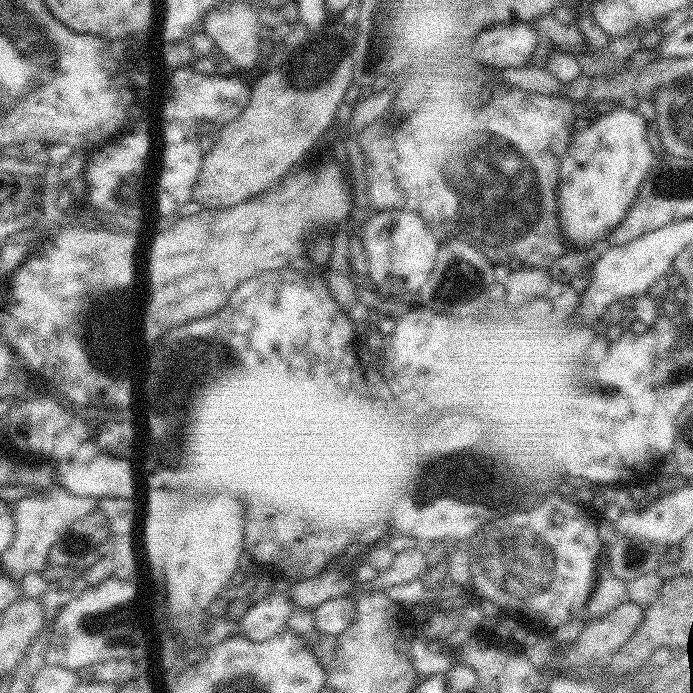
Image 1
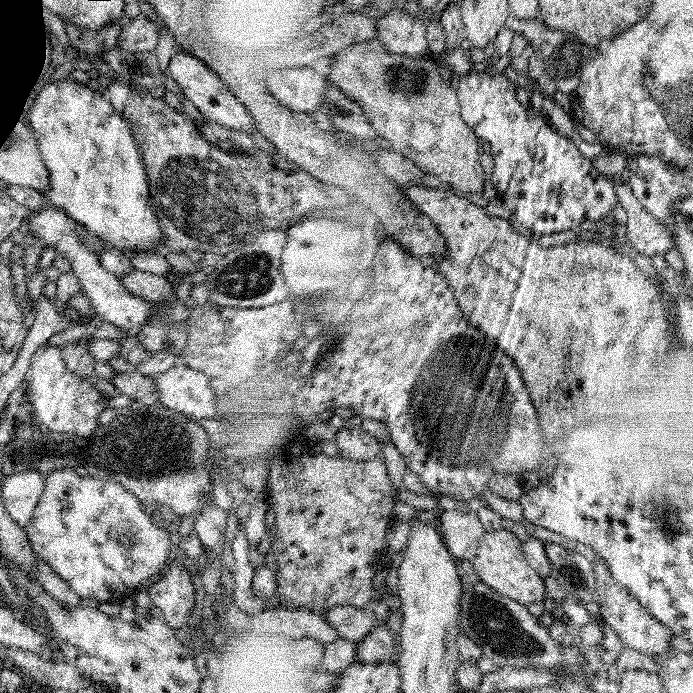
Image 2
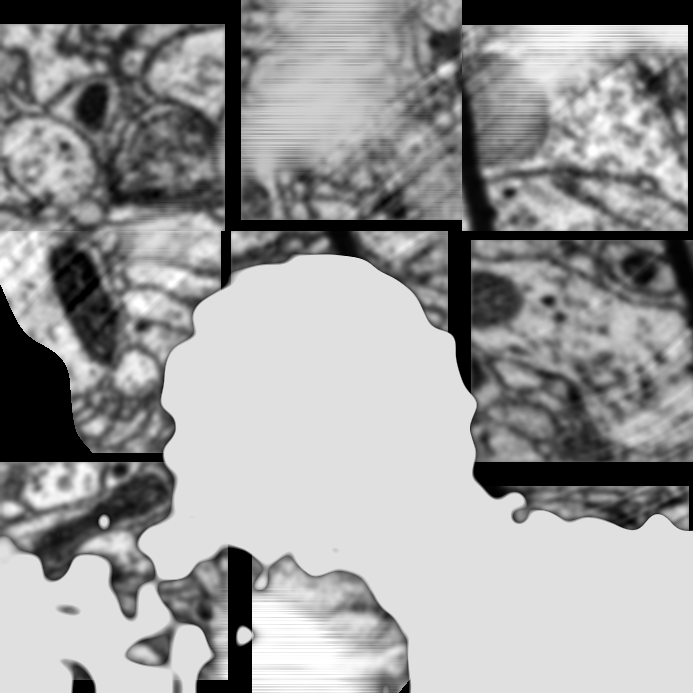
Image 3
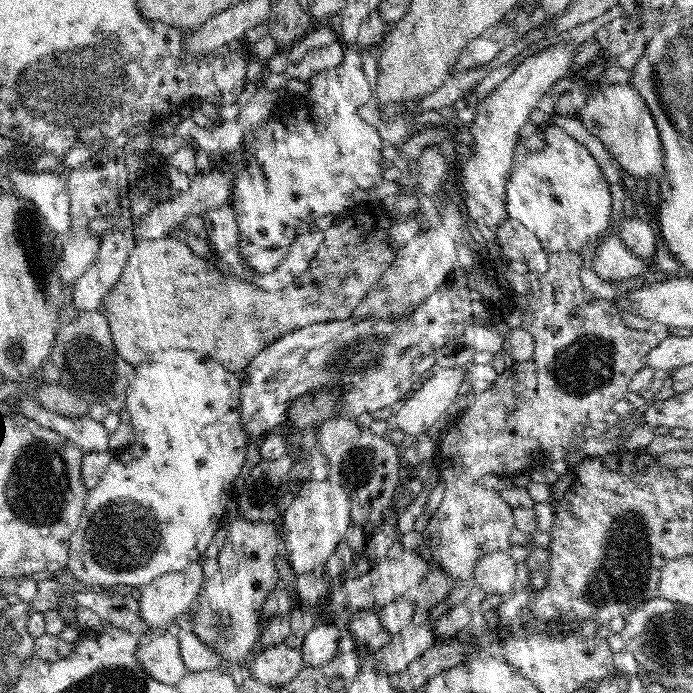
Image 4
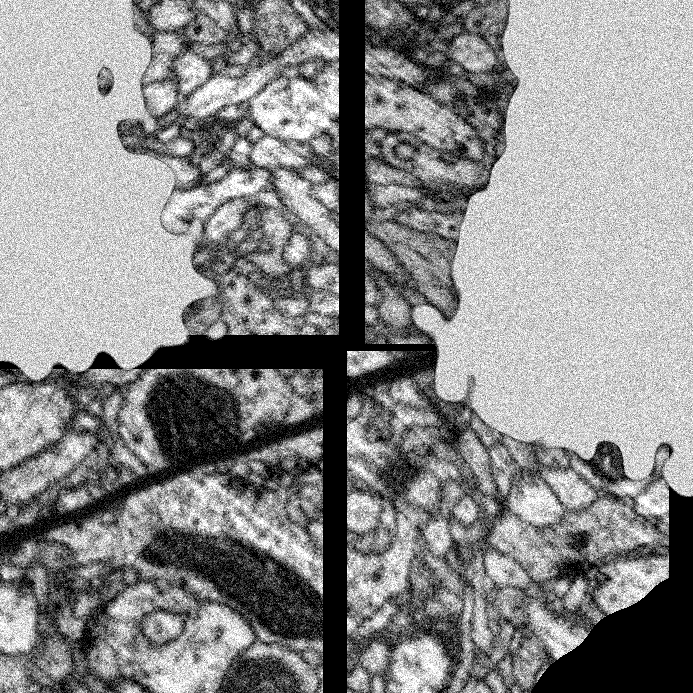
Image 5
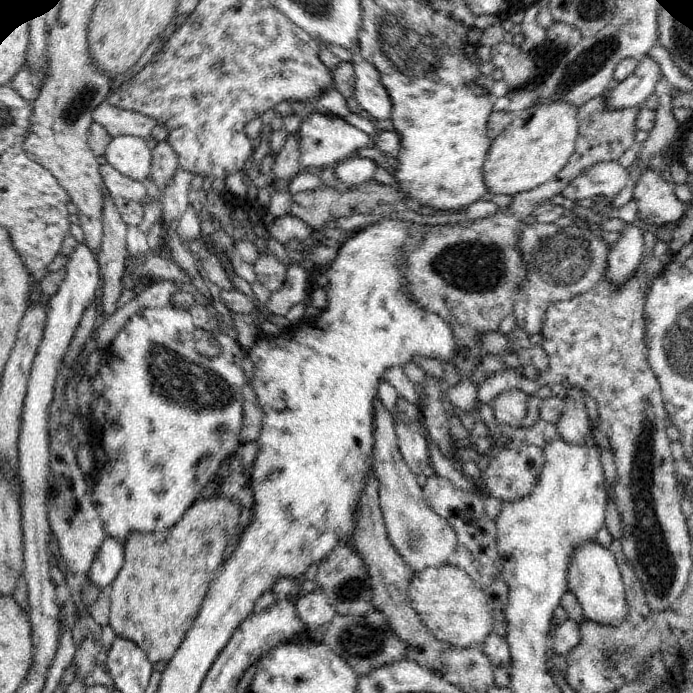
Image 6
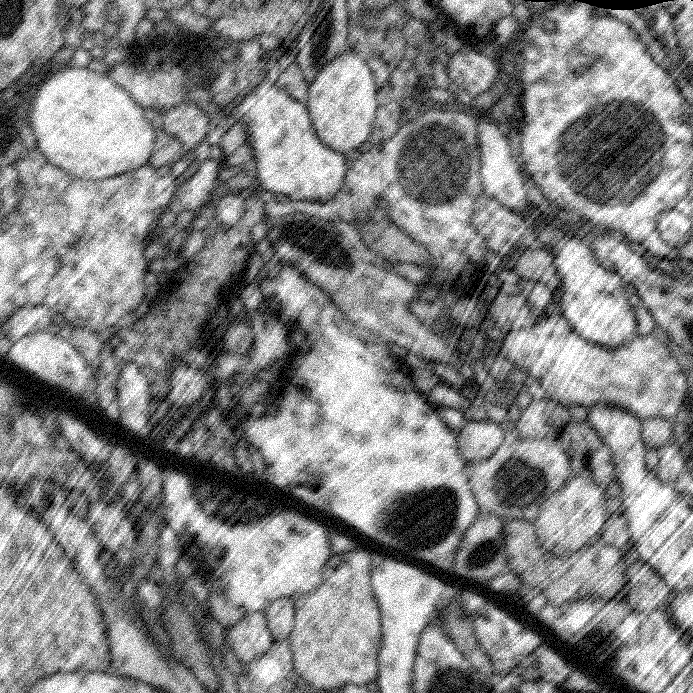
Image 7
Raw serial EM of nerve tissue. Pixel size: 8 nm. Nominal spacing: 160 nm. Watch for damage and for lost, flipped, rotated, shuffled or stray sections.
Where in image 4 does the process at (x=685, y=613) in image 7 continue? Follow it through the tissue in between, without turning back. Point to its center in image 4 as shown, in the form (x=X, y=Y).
(x=320, y=647)

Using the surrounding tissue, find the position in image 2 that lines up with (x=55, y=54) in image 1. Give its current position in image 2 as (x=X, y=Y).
(x=631, y=54)

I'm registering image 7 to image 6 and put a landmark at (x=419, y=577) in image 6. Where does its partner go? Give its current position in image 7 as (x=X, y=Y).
(x=532, y=515)

